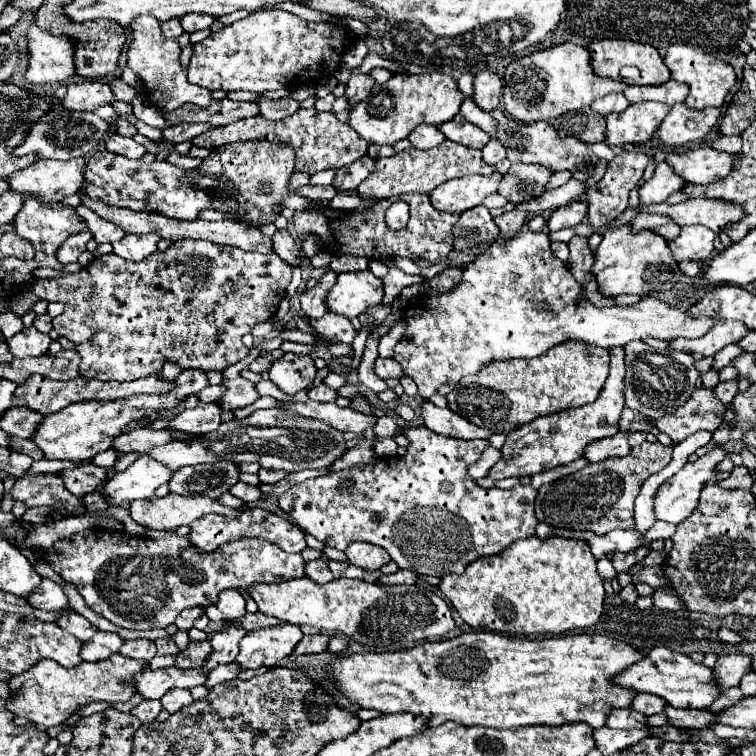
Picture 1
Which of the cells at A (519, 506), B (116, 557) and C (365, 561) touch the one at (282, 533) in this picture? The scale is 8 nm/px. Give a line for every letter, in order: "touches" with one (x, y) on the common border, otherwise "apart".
A: touches (297, 525)
B: touches (241, 539)
C: apart

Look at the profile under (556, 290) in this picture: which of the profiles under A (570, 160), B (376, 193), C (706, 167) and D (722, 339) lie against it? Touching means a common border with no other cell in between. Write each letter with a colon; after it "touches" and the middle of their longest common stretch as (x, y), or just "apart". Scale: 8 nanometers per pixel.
A: apart
B: apart
C: apart
D: touches (694, 337)

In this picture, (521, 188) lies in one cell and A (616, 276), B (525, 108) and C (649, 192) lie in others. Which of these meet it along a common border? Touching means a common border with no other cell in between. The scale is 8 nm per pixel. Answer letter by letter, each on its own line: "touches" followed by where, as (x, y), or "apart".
A: apart
B: apart
C: apart

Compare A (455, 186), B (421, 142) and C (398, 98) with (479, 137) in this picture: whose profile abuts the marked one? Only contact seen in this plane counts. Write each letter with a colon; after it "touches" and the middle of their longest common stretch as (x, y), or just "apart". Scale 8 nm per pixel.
A: apart
B: touches (441, 132)
C: touches (449, 120)

